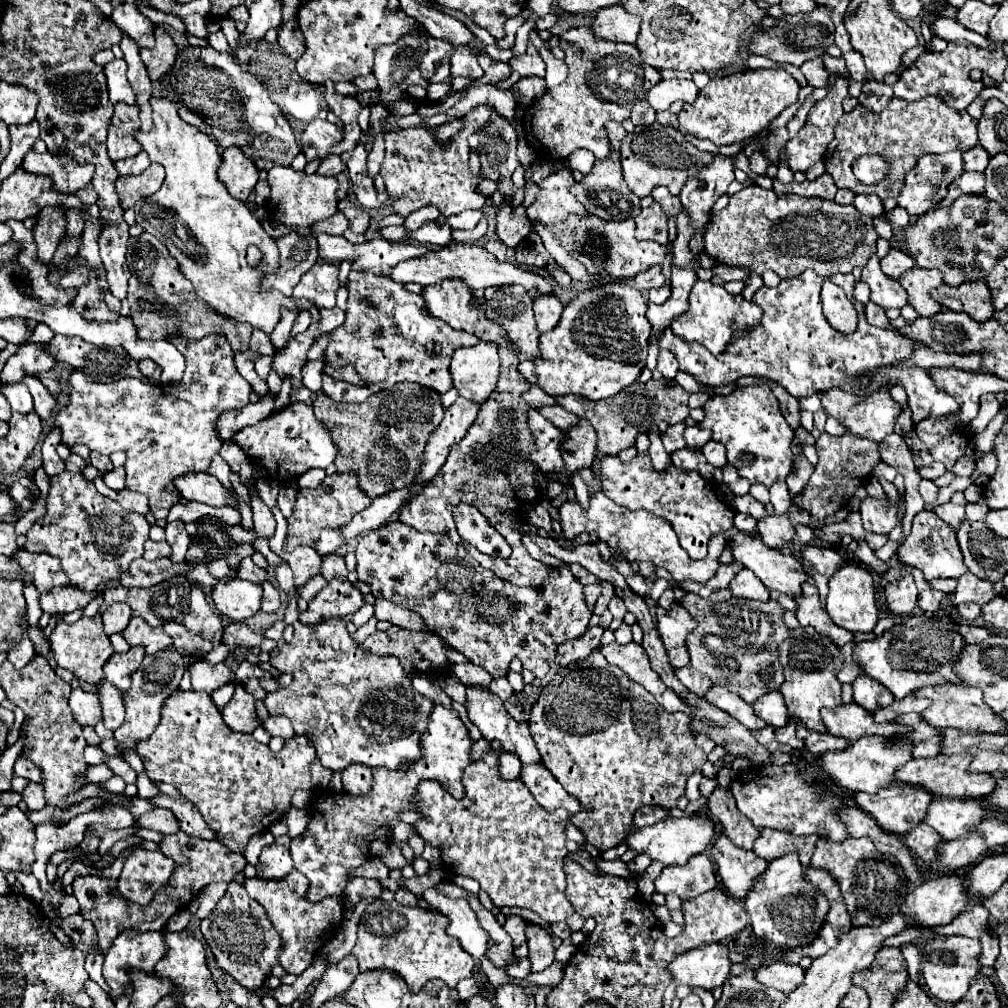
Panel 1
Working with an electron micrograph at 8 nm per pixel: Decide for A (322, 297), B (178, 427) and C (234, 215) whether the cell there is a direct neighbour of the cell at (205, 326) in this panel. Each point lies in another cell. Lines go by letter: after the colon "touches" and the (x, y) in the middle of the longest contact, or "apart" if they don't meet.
A: apart
B: touches (203, 337)
C: touches (191, 285)

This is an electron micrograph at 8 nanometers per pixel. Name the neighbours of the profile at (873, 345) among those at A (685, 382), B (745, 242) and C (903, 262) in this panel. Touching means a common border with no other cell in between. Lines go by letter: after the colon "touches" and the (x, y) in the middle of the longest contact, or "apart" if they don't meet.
A: touches (694, 377)
B: touches (803, 272)
C: apart

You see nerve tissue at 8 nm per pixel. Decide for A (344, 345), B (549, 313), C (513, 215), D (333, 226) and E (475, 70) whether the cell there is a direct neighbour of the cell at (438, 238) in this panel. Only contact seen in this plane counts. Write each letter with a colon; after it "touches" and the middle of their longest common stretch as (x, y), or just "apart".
A: touches (417, 243)
B: apart
C: apart
D: apart
E: apart

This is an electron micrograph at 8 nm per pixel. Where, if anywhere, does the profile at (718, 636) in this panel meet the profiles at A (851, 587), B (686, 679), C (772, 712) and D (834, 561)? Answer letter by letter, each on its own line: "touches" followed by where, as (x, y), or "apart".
A: apart
B: touches (702, 673)
C: touches (765, 694)
D: apart

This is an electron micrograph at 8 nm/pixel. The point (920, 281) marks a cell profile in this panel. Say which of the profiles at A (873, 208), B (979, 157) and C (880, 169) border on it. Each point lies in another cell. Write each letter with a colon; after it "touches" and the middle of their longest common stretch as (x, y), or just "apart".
A: apart
B: apart
C: apart

